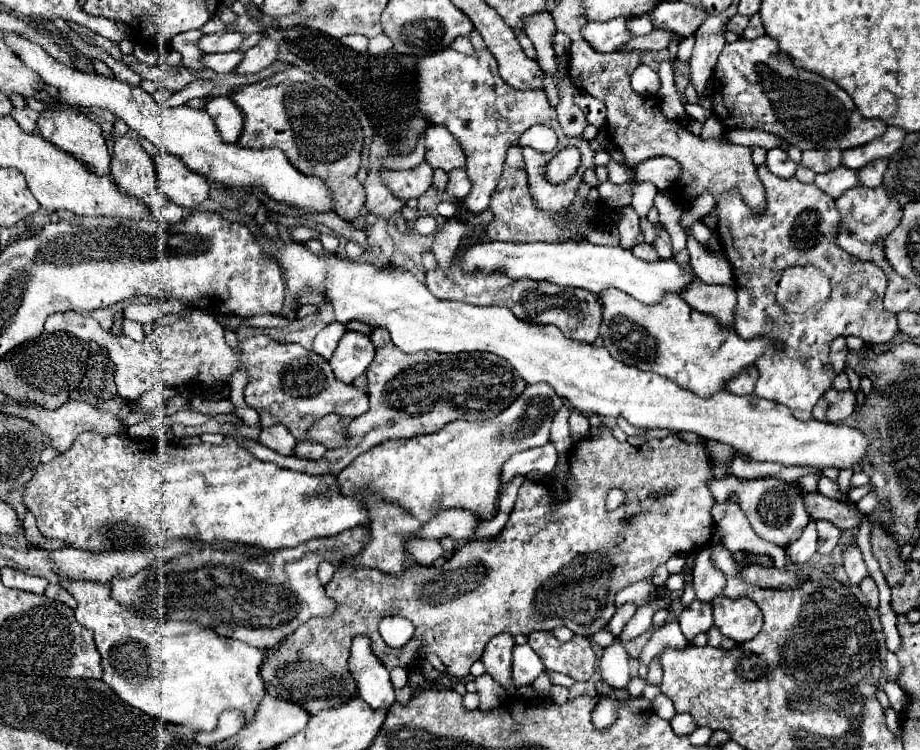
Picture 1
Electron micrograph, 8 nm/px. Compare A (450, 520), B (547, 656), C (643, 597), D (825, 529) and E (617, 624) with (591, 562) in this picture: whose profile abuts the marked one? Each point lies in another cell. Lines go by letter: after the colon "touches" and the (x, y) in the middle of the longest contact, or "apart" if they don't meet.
A: touches (465, 541)
B: touches (539, 630)
C: touches (627, 586)
D: apart
E: touches (611, 618)

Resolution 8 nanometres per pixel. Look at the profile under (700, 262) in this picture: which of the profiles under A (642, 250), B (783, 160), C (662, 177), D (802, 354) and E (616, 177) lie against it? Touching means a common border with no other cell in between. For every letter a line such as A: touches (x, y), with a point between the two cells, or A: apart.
A: apart
B: apart
C: apart
D: touches (730, 266)
E: apart

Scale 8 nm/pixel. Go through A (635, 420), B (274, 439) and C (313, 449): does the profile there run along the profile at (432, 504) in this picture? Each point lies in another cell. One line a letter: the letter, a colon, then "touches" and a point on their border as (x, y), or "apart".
A: touches (549, 386)
B: apart
C: apart

